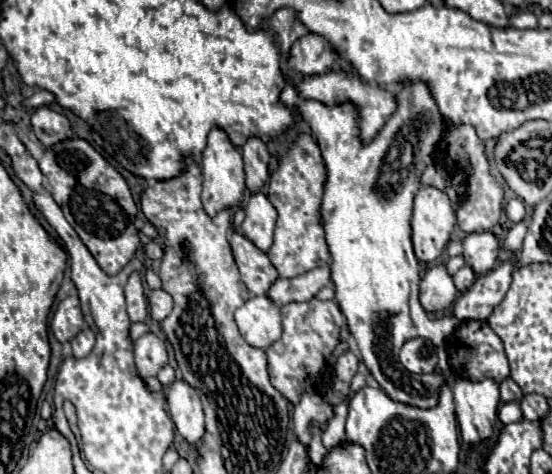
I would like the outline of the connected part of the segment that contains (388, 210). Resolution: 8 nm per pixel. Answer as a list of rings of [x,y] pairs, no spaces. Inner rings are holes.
[[[424,83],[408,85],[396,95],[398,109],[378,137],[370,145],[362,145],[354,105],[326,107],[318,101],[302,101],[292,87],[286,87],[280,99],[290,107],[300,107],[322,151],[326,185],[320,221],[330,251],[330,279],[334,283],[334,299],[348,319],[360,355],[374,379],[394,401],[434,407],[438,387],[448,381],[448,375],[406,373],[398,361],[398,351],[406,341],[420,337],[410,317],[410,295],[418,293],[420,283],[420,263],[412,249],[410,219],[414,193],[420,187],[422,171],[432,159],[444,117]]]

